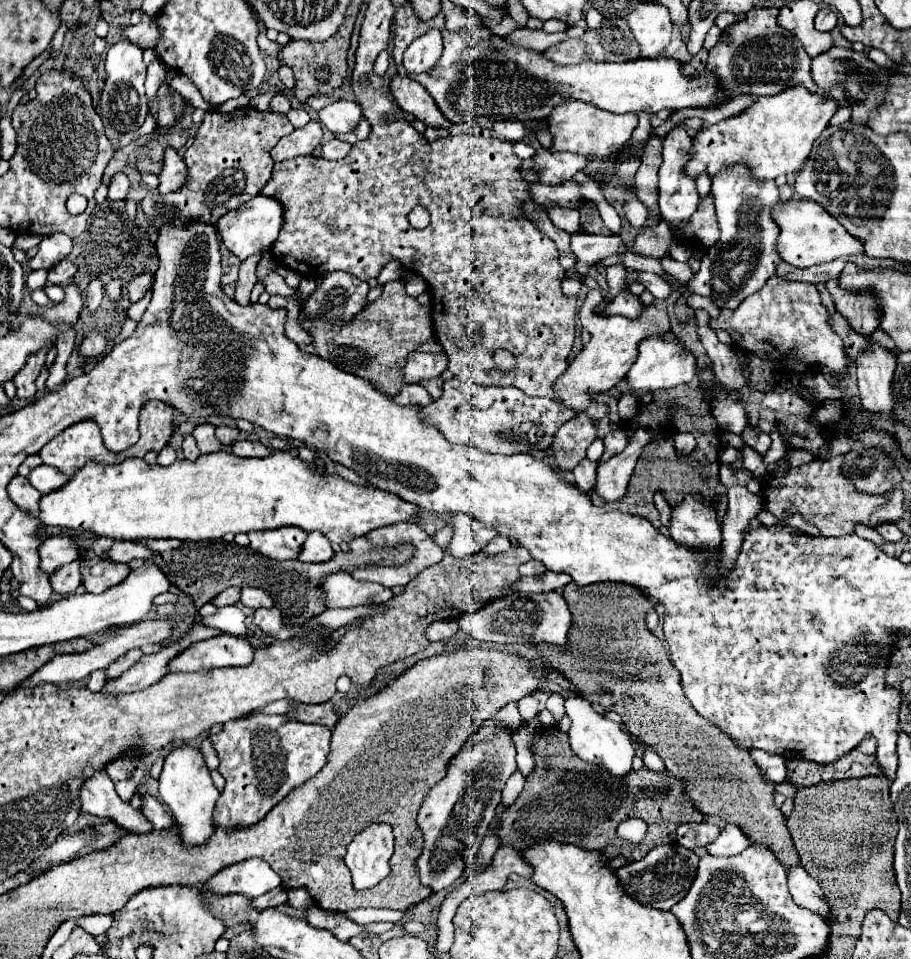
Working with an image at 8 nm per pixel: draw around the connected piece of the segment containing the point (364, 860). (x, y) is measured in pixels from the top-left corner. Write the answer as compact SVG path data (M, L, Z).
M373 823L365 827L361 833L353 837L353 841L347 845L345 865L351 871L353 887L355 889L369 889L375 887L383 877L389 875L389 859L393 855L393 829L387 823Z

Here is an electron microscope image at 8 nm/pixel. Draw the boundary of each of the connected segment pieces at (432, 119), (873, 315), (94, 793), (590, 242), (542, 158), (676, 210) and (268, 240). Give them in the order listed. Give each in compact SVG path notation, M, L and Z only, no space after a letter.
M395 75L391 79L391 93L403 111L413 113L427 127L435 127L435 129L451 127L451 123L447 123L447 119L443 119L443 115L435 107L433 97L417 81L413 81L409 77Z
M829 279L827 289L835 299L837 311L849 319L851 329L855 329L859 335L867 337L879 327L879 319L881 319L879 301L871 291L863 291L863 293L847 291L839 285L837 279Z
M97 771L89 783L83 785L81 805L85 813L91 813L95 817L109 817L127 833L145 835L153 831L153 825L140 810L131 807L129 802L121 801L105 771Z
M571 235L571 251L575 255L575 271L581 277L587 277L589 267L601 261L603 257L615 255L623 239L619 235Z
M541 149L535 157L535 173L539 175L541 183L547 185L559 185L569 179L573 179L579 171L585 169L589 157L577 155L577 153L551 153L547 149Z
M679 125L667 133L663 139L663 163L659 167L659 209L665 219L665 223L675 231L683 219L689 219L695 213L699 193L695 189L693 179L685 173L685 163L691 159L691 147L693 141L687 135L687 131Z
M257 195L255 199L251 199L243 207L239 207L235 211L229 211L227 215L219 217L219 221L213 223L213 227L221 235L221 243L233 255L237 255L243 261L243 259L247 259L253 253L265 253L265 251L269 251L271 243L275 241L275 237L279 235L279 231L283 227L283 207L279 205L279 201L275 201L271 197Z

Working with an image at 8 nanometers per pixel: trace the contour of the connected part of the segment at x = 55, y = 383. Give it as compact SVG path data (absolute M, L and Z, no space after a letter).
M59 351L57 359L55 359L53 367L51 367L51 375L49 375L49 379L47 379L47 389L49 389L49 391L57 389L57 387L59 387L59 385L65 381L65 377L67 377L65 365L67 365L67 359L69 359L69 355L71 355L71 353Z

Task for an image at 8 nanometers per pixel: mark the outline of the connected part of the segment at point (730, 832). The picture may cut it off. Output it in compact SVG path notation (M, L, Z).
M725 825L725 829L719 833L719 837L715 841L711 841L709 845L705 845L705 849L711 855L723 855L723 857L727 857L727 855L739 855L749 845L751 843L743 835L743 831L739 831L733 825Z

